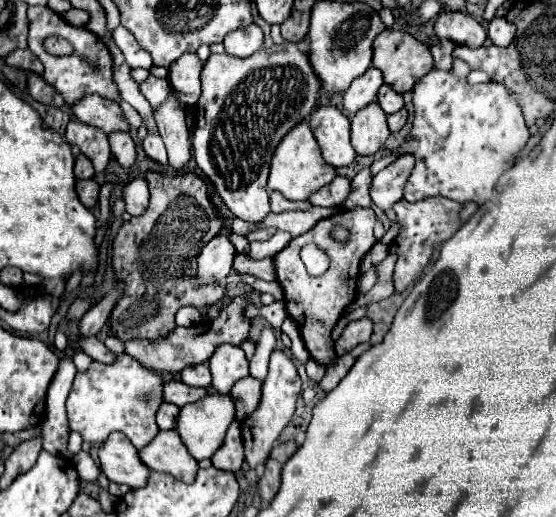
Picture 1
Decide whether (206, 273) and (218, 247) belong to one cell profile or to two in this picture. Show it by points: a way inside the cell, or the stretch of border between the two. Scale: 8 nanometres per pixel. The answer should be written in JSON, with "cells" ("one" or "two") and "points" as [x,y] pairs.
{"cells":"one","points":[[220,262]]}

